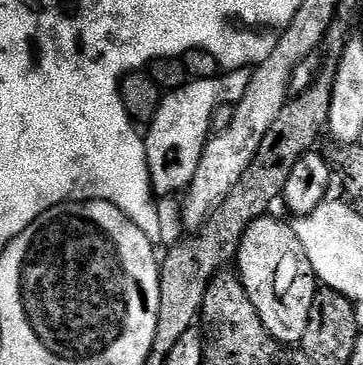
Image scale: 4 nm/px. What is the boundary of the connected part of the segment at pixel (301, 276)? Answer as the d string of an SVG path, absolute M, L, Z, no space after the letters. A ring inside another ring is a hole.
M273 214L259 217L243 234L235 259L235 268L245 287L251 306L259 314L263 326L271 333L278 345L300 345L307 330L307 318L311 318L311 306L319 281L303 246L297 238L296 231L289 228Z

